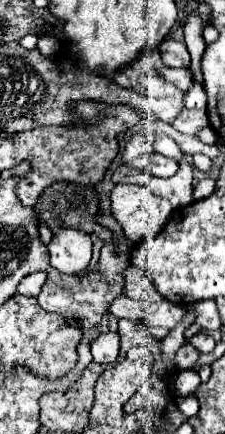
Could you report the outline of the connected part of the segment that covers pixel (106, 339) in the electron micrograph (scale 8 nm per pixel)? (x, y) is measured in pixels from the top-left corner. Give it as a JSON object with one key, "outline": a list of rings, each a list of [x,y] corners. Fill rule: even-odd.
{"outline":[[[114,331],[100,333],[90,343],[90,351],[92,351],[94,361],[98,361],[98,363],[114,363],[118,359],[118,351],[120,351],[120,335],[114,333]]]}

